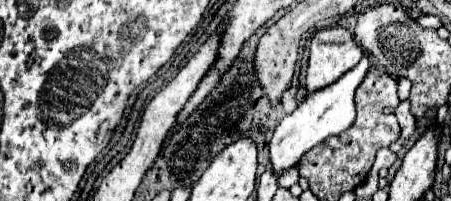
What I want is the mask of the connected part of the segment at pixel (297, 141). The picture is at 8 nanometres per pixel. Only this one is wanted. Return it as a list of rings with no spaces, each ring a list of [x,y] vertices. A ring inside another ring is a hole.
[[[365,54],[361,62],[355,68],[351,68],[347,74],[343,74],[335,84],[307,94],[307,98],[279,122],[269,142],[271,166],[277,176],[287,168],[297,166],[299,158],[313,146],[321,144],[329,136],[337,136],[347,128],[351,128],[351,124],[355,122],[355,88],[359,88],[359,84],[363,82],[363,76],[369,72],[369,66],[371,66],[369,54]]]

